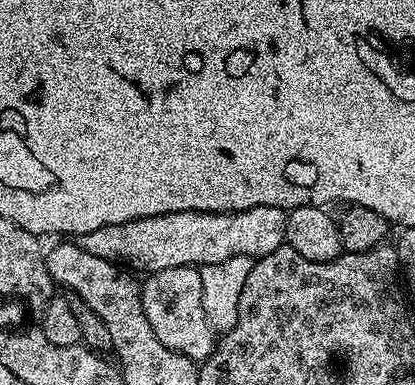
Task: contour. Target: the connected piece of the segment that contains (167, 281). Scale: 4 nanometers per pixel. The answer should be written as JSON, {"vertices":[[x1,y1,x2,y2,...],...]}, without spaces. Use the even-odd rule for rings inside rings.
{"vertices":[[195,266,170,267,167,270,151,272,141,282,142,306,156,339,172,351,185,357,191,357,195,363,201,363,214,353,216,332,210,325,204,311,204,291,201,289,201,275]]}

